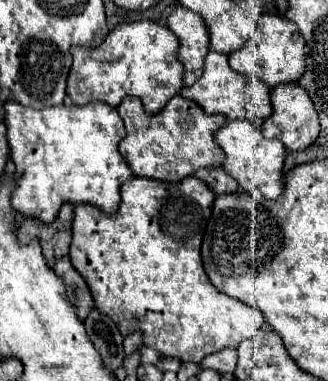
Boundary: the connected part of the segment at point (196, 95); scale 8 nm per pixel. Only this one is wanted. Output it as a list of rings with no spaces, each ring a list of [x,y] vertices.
[[[209,51],[207,59],[205,59],[205,71],[203,71],[201,79],[191,87],[183,87],[181,95],[187,97],[189,101],[195,101],[207,115],[221,113],[227,119],[249,119],[253,125],[261,127],[263,121],[271,115],[269,91],[271,89],[265,83],[255,81],[247,75],[241,75],[241,73],[233,71],[227,63],[225,53]]]

